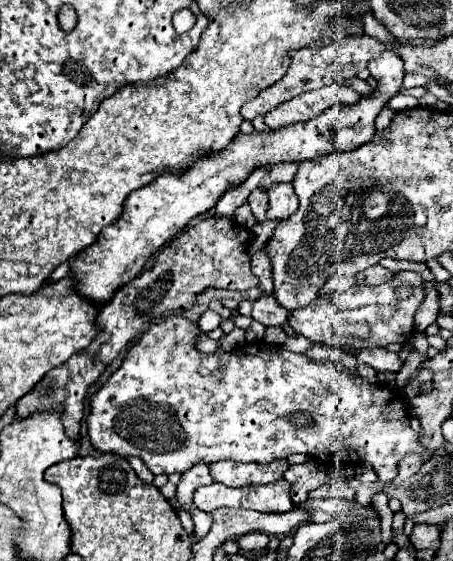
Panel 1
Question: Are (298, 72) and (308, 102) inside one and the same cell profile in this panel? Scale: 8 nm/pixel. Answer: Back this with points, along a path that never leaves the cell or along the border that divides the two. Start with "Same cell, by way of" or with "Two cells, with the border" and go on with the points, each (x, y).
Two cells, with the border (264, 115), (268, 114), (270, 110), (277, 108), (281, 103), (300, 96), (301, 93), (318, 90), (318, 88), (335, 83)

